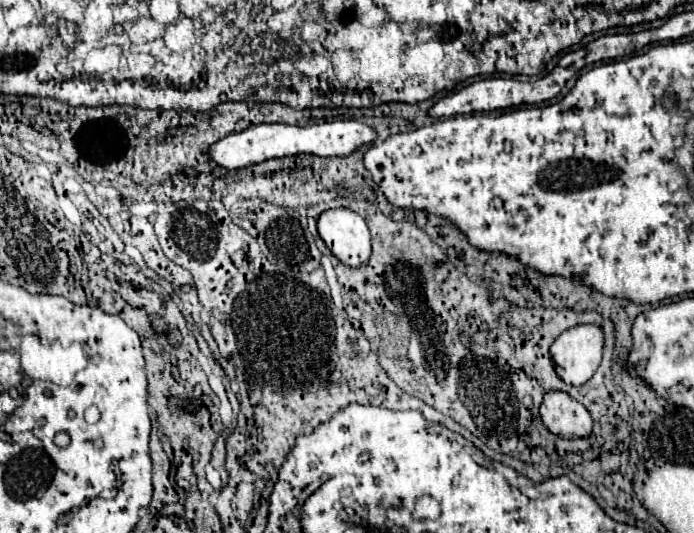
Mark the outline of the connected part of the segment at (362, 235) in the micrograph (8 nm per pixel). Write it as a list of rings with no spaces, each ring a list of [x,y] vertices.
[[[328,209],[318,219],[318,233],[326,247],[348,267],[368,263],[372,255],[370,231],[364,219],[350,209]]]

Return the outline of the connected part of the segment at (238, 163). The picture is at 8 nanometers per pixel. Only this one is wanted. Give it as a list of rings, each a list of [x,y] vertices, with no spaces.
[[[348,119],[348,121],[330,121],[320,123],[312,127],[292,127],[282,123],[270,123],[270,125],[252,125],[244,131],[228,133],[224,139],[212,143],[208,147],[208,157],[224,167],[224,169],[246,169],[250,165],[274,159],[274,157],[288,157],[288,155],[302,155],[302,153],[314,153],[320,157],[342,157],[354,153],[358,147],[372,143],[376,139],[376,133],[372,127]]]

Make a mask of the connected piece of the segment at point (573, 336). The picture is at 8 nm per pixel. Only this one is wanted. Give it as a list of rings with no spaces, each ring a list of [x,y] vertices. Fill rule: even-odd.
[[[578,325],[564,331],[550,347],[558,377],[574,387],[584,385],[600,365],[604,335],[596,325]]]

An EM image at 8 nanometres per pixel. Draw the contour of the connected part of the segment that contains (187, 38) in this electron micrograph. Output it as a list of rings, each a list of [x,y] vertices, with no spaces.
[[[183,17],[175,24],[167,26],[163,33],[165,40],[172,40],[172,43],[165,43],[168,49],[176,51],[176,53],[184,53],[186,49],[192,49],[195,43],[194,25],[190,18]]]

